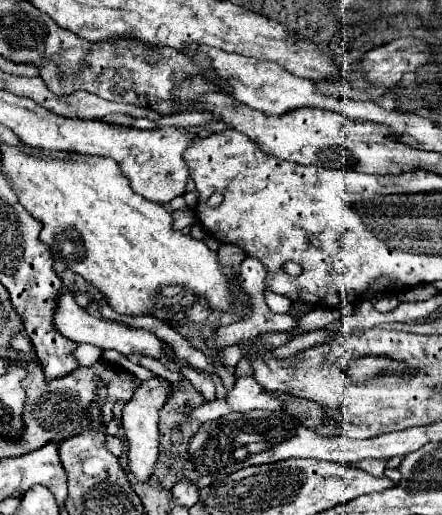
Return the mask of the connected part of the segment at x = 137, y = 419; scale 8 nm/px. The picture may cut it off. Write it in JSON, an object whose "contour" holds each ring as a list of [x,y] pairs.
{"contour":[[[155,377],[149,381],[143,381],[139,389],[133,393],[133,399],[123,407],[123,435],[127,441],[127,459],[129,459],[129,469],[135,475],[137,481],[149,481],[153,475],[153,467],[159,457],[159,429],[157,429],[157,419],[159,419],[159,409],[167,401],[167,381]]]}

